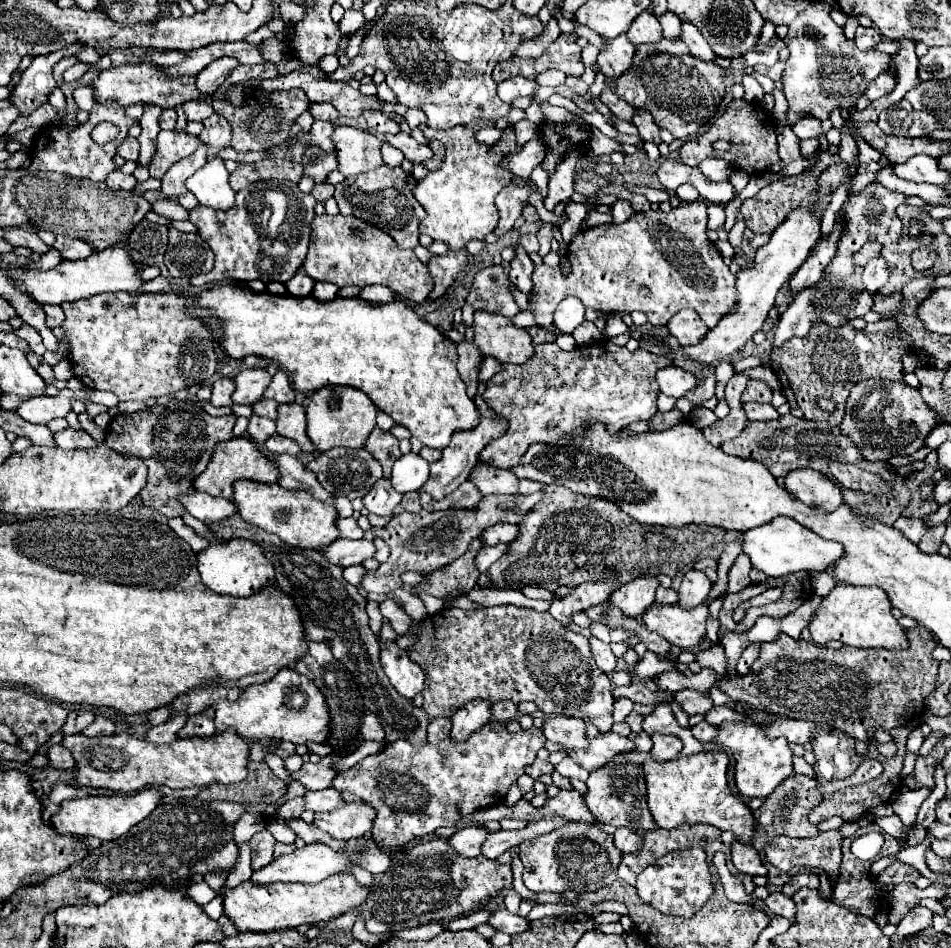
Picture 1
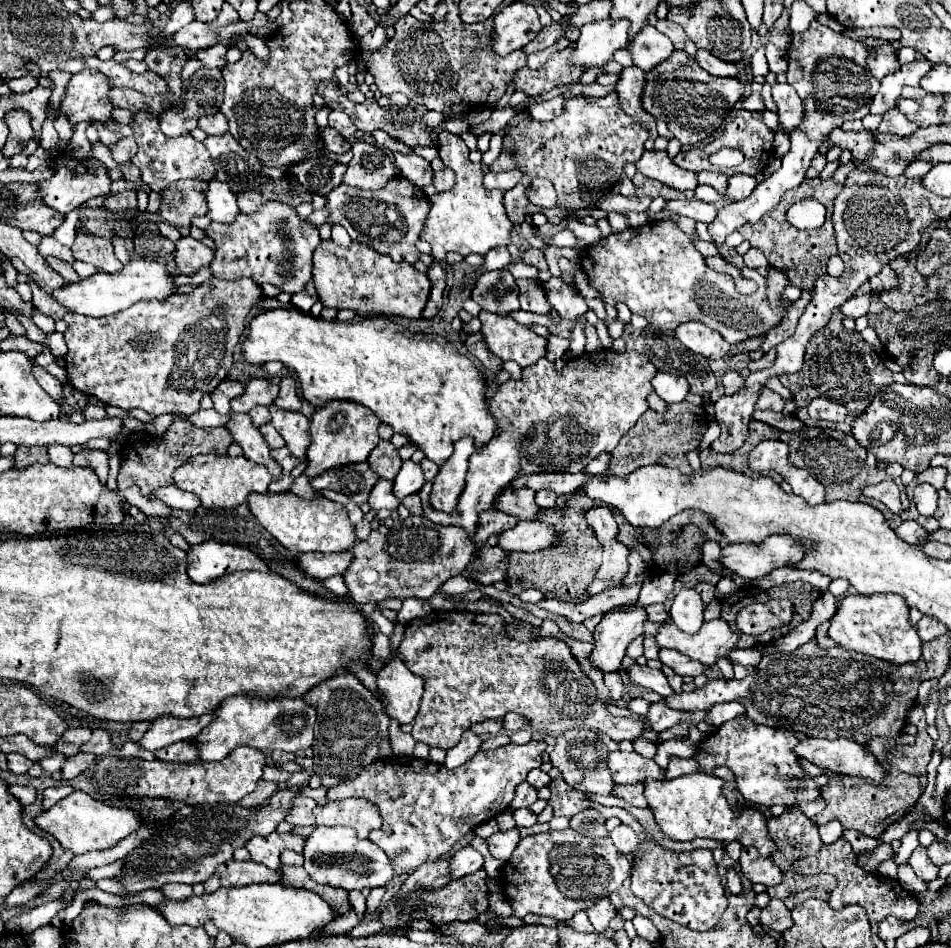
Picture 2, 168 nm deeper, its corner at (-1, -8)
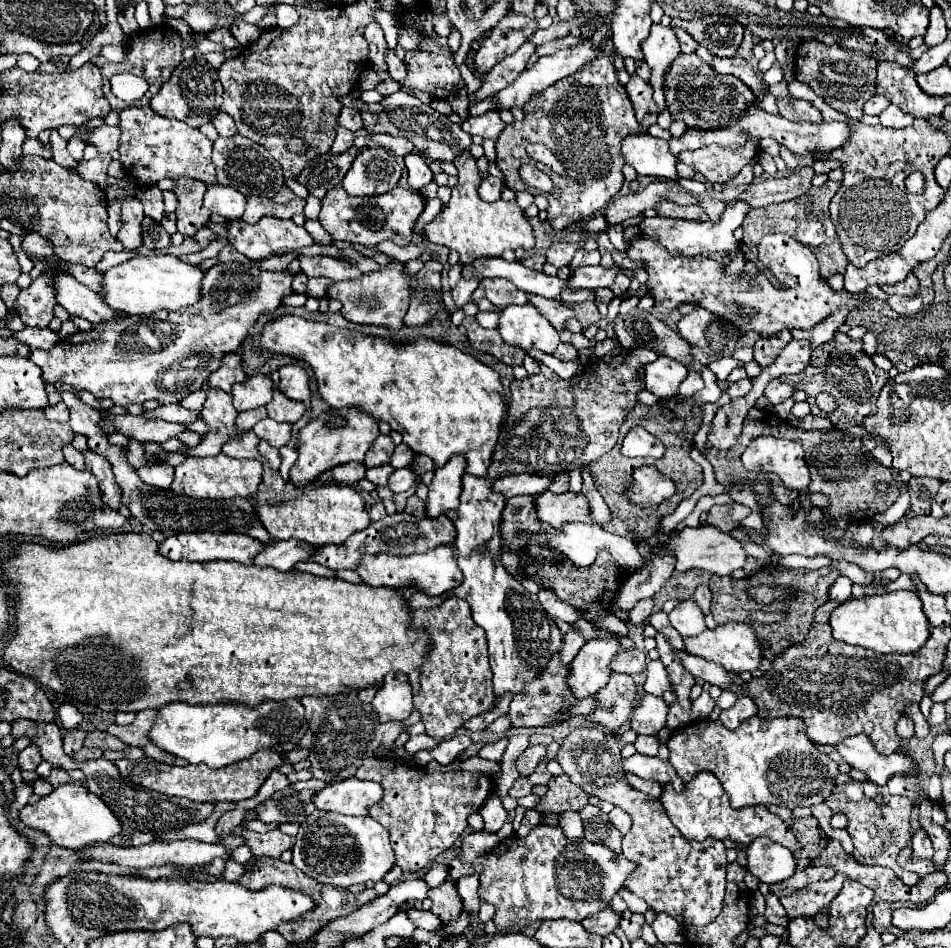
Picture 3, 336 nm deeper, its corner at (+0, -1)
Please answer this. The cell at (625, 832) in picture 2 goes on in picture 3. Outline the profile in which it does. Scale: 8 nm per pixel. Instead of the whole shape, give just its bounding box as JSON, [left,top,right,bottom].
[609,807,631,835]

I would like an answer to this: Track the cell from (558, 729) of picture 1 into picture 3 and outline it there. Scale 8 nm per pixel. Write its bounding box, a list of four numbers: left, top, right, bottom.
[555,727,725,927]

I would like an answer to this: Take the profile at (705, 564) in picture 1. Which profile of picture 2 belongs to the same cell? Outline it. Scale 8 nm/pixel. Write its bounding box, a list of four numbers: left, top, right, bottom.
[694,582,714,604]

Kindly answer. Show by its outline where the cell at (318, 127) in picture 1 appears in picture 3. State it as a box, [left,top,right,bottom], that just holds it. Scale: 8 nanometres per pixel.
[331,125,355,153]

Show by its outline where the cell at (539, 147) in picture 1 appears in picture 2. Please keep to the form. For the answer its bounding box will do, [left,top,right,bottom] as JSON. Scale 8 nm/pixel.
[484,170,524,192]

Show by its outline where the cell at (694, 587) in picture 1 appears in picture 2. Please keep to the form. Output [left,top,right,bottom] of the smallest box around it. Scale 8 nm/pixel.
[670,588,704,634]

